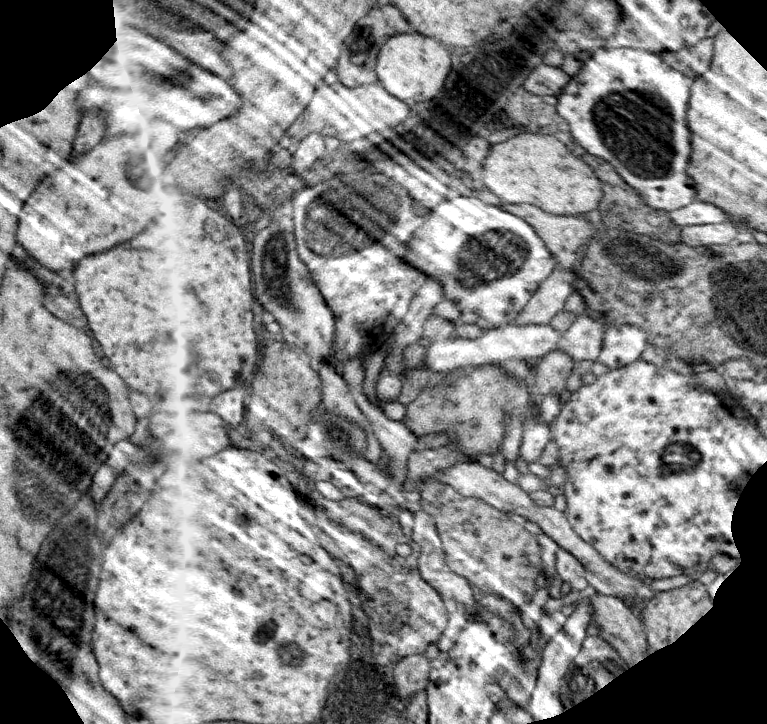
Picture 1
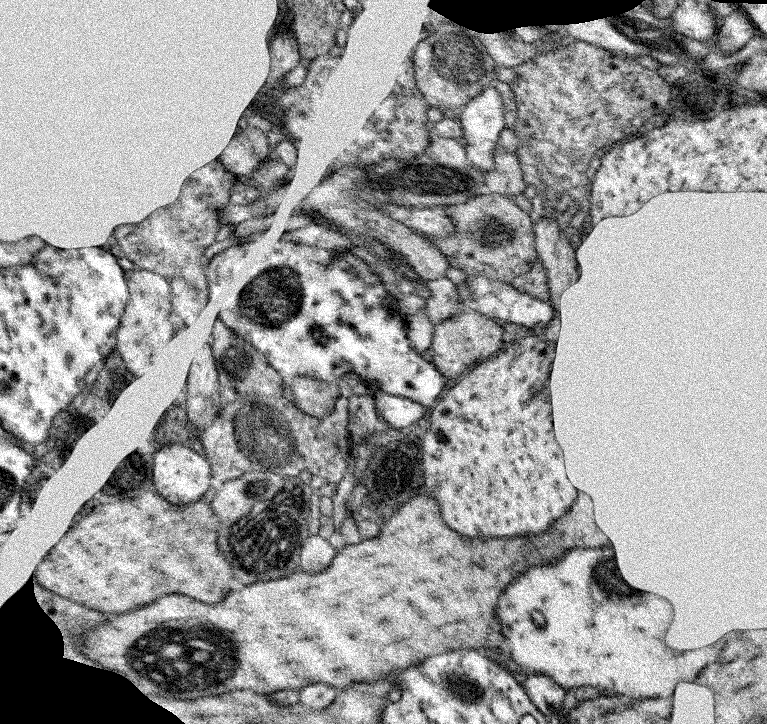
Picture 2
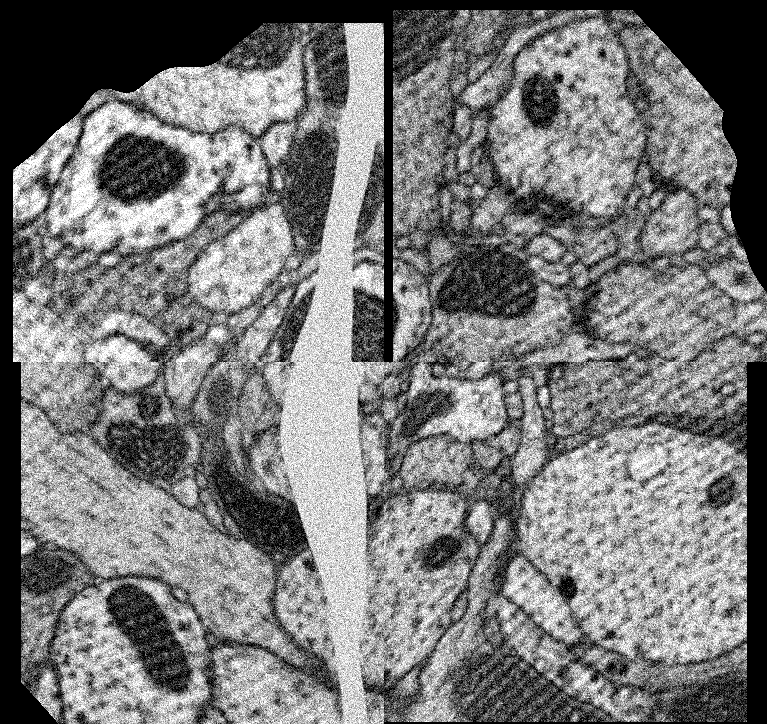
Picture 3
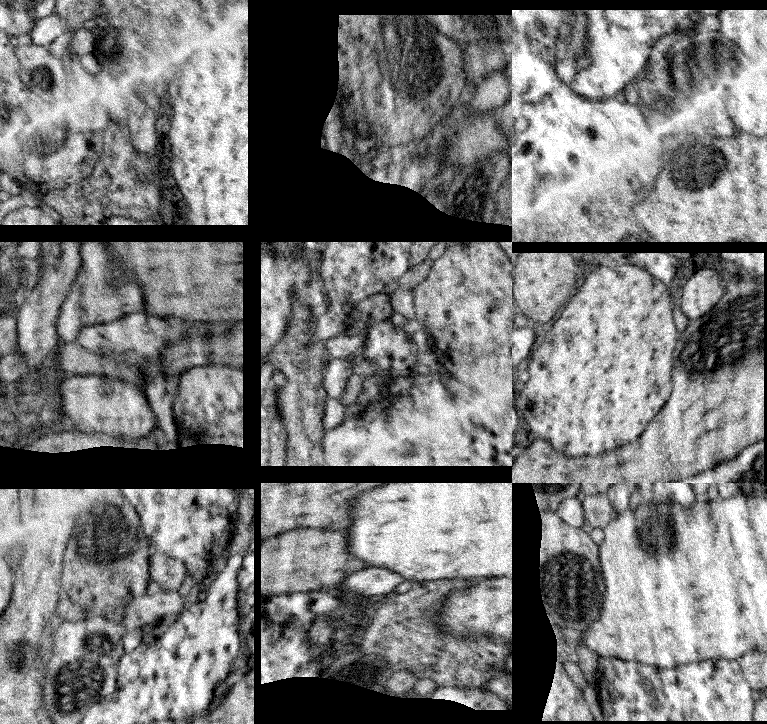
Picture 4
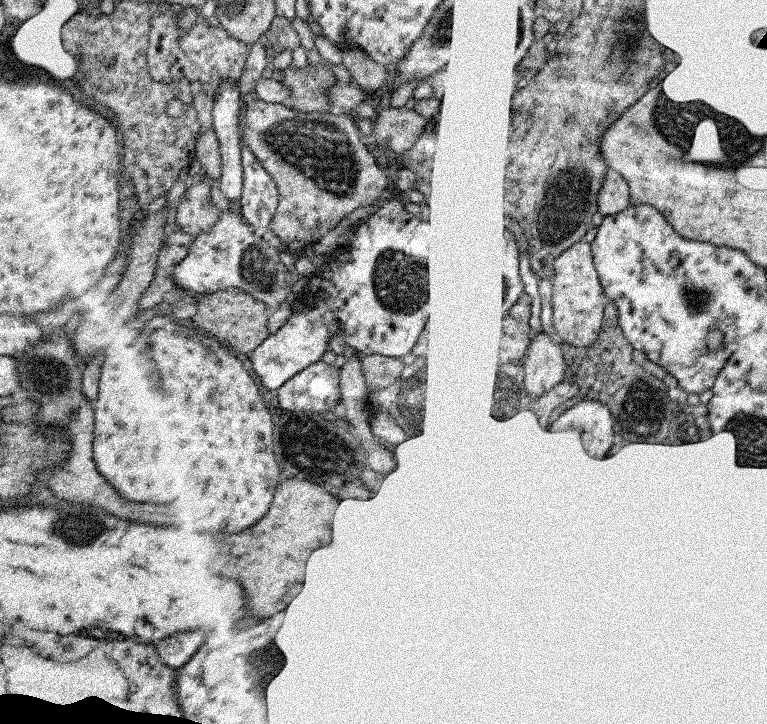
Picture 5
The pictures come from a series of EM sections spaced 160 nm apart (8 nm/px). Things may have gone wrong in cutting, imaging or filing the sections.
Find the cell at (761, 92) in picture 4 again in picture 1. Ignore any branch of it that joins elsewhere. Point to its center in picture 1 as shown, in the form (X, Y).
(412, 69)

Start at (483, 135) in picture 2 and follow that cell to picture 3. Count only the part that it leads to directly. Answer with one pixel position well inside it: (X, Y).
(470, 411)

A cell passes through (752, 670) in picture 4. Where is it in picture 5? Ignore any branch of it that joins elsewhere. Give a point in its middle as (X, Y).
(613, 196)

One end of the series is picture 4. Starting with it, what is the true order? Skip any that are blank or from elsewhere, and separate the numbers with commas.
4, 2, 5, 3, 1

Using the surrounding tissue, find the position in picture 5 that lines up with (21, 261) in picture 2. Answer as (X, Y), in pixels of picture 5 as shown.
(678, 232)

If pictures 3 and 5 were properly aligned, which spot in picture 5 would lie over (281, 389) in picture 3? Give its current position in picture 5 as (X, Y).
(388, 346)

